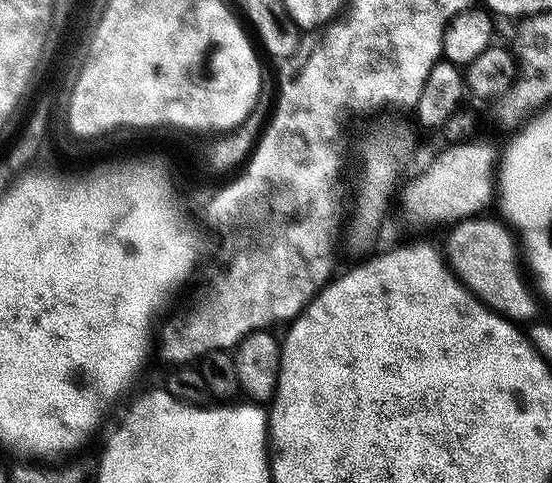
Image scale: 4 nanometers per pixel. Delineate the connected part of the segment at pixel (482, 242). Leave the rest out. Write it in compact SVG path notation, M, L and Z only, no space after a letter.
M484 217L463 218L449 227L444 262L450 273L489 310L509 318L515 324L522 324L525 318L533 319L535 315L532 298L518 272L518 262L514 259L515 241L509 240L507 231L500 224L499 227Z

